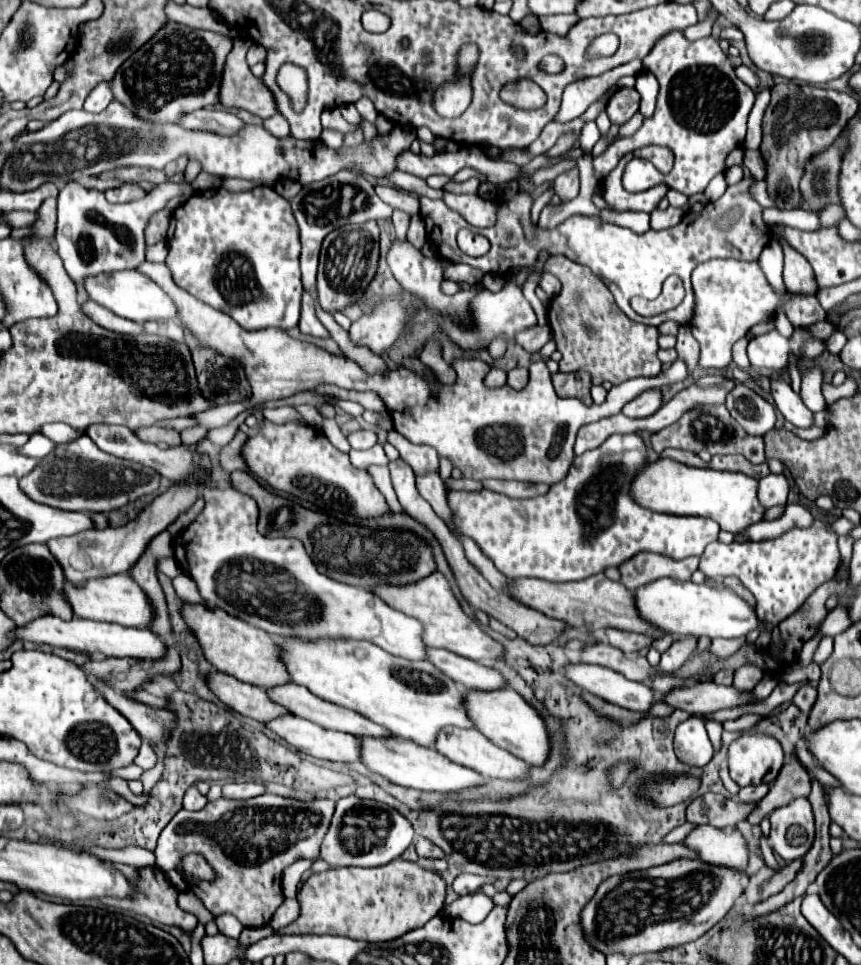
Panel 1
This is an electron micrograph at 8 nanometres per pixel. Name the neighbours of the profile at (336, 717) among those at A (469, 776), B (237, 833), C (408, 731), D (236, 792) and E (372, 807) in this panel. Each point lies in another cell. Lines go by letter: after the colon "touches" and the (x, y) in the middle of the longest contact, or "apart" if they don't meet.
A: touches (373, 735)
B: apart
C: touches (343, 706)
D: apart
E: apart

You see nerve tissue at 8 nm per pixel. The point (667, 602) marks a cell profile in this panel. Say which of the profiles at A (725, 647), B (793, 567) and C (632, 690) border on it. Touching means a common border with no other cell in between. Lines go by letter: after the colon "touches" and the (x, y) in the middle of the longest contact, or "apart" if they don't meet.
A: touches (728, 638)
B: touches (756, 614)
C: apart

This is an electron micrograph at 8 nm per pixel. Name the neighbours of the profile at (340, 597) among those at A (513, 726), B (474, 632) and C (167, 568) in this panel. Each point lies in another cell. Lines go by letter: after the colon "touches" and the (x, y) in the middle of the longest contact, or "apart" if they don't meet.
A: apart
B: touches (404, 613)
C: touches (177, 563)

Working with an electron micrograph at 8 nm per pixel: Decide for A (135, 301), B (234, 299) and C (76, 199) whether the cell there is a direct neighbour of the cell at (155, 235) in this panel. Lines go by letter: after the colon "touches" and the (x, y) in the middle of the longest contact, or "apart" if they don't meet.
A: apart
B: touches (168, 226)
C: touches (148, 223)

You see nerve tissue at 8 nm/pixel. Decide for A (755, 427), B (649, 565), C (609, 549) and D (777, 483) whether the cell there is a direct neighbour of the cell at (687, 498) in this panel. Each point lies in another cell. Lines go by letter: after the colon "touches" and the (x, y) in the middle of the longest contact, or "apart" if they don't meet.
A: apart
B: apart
C: touches (668, 512)
D: touches (757, 496)

